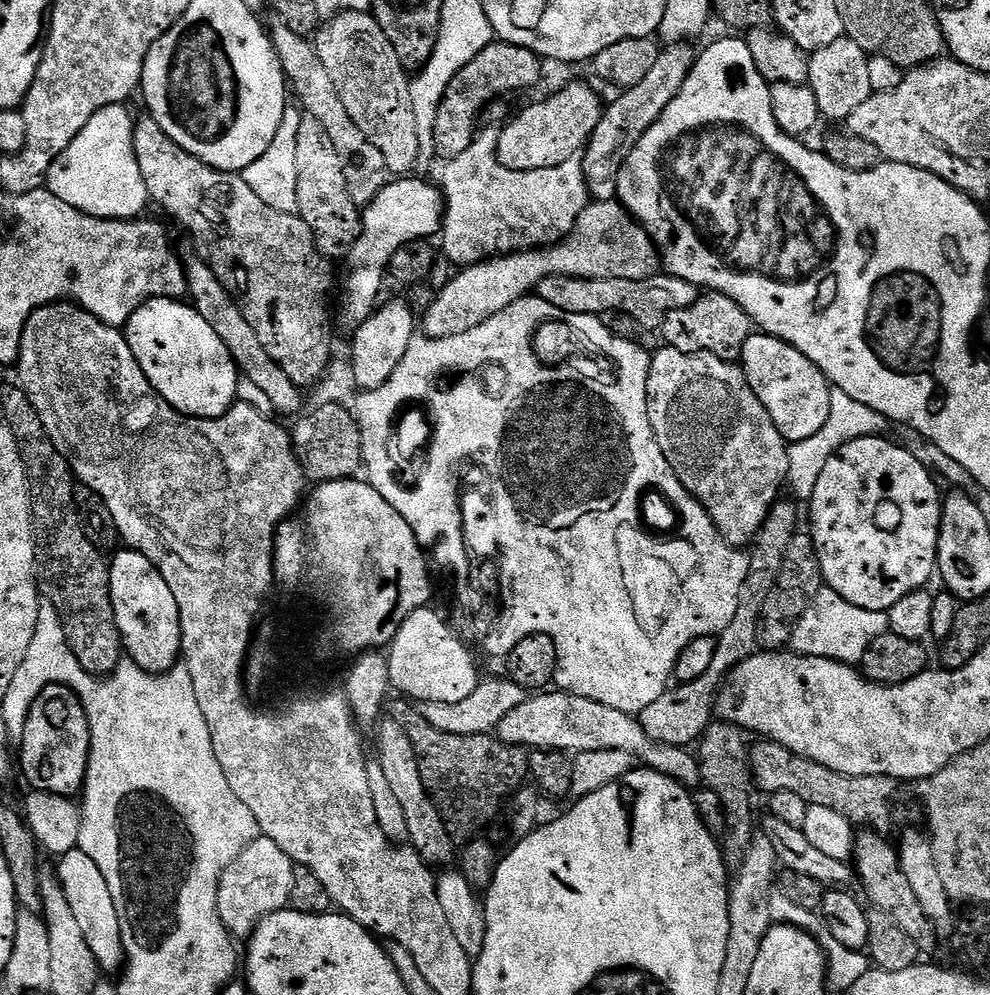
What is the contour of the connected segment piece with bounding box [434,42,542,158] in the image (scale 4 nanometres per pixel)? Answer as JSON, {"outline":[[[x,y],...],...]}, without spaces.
{"outline":[[[493,42],[478,54],[465,68],[456,75],[452,84],[448,87],[448,94],[444,98],[444,103],[440,106],[440,117],[436,120],[436,131],[434,133],[435,151],[440,151],[444,158],[451,158],[462,154],[465,150],[470,150],[473,140],[477,139],[476,123],[482,120],[489,104],[499,101],[501,98],[508,98],[511,92],[524,92],[527,88],[532,88],[540,80],[541,57],[535,52],[526,50],[522,46],[505,44],[503,42]]]}

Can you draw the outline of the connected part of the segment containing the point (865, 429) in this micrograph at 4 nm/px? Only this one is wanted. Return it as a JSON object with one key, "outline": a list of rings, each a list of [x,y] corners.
{"outline":[[[833,391],[830,418],[826,420],[826,426],[822,426],[822,430],[818,430],[818,434],[814,434],[814,438],[806,438],[789,447],[787,483],[790,488],[792,484],[793,490],[798,495],[804,496],[804,498],[812,497],[814,486],[818,486],[818,478],[822,474],[822,470],[826,470],[826,462],[835,452],[858,438],[881,435],[885,431],[884,427],[886,427],[885,418],[882,414],[878,414],[878,410],[870,410],[870,406],[866,406],[862,402],[854,402],[854,398],[850,398],[850,394]]]}

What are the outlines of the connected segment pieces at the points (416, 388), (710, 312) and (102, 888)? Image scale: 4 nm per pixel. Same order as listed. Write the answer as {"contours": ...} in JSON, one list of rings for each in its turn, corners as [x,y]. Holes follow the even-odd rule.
{"contours":[[[[532,302],[512,304],[507,312],[494,314],[494,318],[482,322],[482,326],[474,326],[474,330],[466,330],[466,334],[456,334],[454,338],[431,340],[429,336],[416,335],[410,342],[410,350],[406,350],[406,358],[402,358],[398,370],[394,370],[394,374],[382,387],[361,391],[360,404],[368,408],[369,414],[376,422],[383,423],[394,414],[399,403],[406,403],[411,397],[427,398],[432,404],[437,404],[444,433],[484,432],[488,440],[496,440],[496,444],[492,444],[492,448],[500,448],[500,452],[496,452],[496,464],[504,464],[500,472],[504,472],[504,484],[512,488],[512,500],[508,500],[508,504],[512,504],[512,508],[518,508],[518,514],[504,516],[504,528],[500,528],[500,532],[504,532],[504,536],[500,536],[500,544],[504,547],[504,569],[506,574],[510,574],[510,584],[516,584],[518,593],[510,602],[512,612],[506,629],[506,643],[513,648],[527,636],[549,636],[558,650],[560,659],[554,681],[559,691],[572,692],[576,696],[590,698],[590,702],[602,702],[602,706],[611,706],[614,710],[622,710],[626,714],[636,716],[646,710],[650,702],[658,702],[658,698],[662,698],[662,694],[668,691],[674,680],[676,663],[680,661],[685,648],[689,648],[695,640],[703,636],[719,637],[721,632],[737,623],[740,592],[742,596],[748,582],[750,556],[747,551],[724,543],[724,538],[716,529],[710,514],[700,504],[692,506],[692,510],[686,512],[688,540],[665,542],[660,536],[653,540],[648,540],[648,536],[640,536],[640,528],[636,528],[637,497],[647,487],[665,490],[666,478],[672,475],[672,467],[662,446],[658,446],[658,438],[654,434],[648,413],[648,379],[652,373],[649,353],[637,349],[634,343],[616,337],[603,325],[601,317],[574,314],[576,336],[580,342],[580,358],[560,364],[553,364],[548,358],[540,360],[538,344],[534,342],[534,336],[530,336],[530,326],[538,323],[542,308],[539,303],[528,303]],[[524,448],[528,448],[528,472],[524,472],[524,464],[516,464],[516,460],[512,460],[512,456],[516,456],[516,452],[524,452]]],[[[721,292],[701,295],[694,306],[669,312],[662,321],[663,343],[695,356],[707,354],[719,360],[739,361],[744,354],[746,342],[754,334],[752,319],[730,298]]],[[[80,846],[59,857],[58,864],[60,864],[63,890],[67,894],[74,914],[78,917],[78,922],[82,925],[86,940],[90,942],[90,950],[94,950],[94,958],[99,967],[105,973],[116,971],[119,973],[126,964],[122,908],[116,893],[112,891],[106,880],[106,874],[100,869],[98,862],[94,862],[94,858],[90,858],[90,854],[86,854]]]]}

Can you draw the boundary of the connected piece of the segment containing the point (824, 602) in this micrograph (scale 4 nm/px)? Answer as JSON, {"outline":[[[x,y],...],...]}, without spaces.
{"outline":[[[824,586],[810,602],[806,614],[802,614],[802,618],[793,628],[790,648],[793,652],[799,652],[801,656],[830,658],[856,666],[863,661],[873,642],[889,631],[889,628],[887,612],[862,610],[862,606],[846,602],[842,594]]]}

